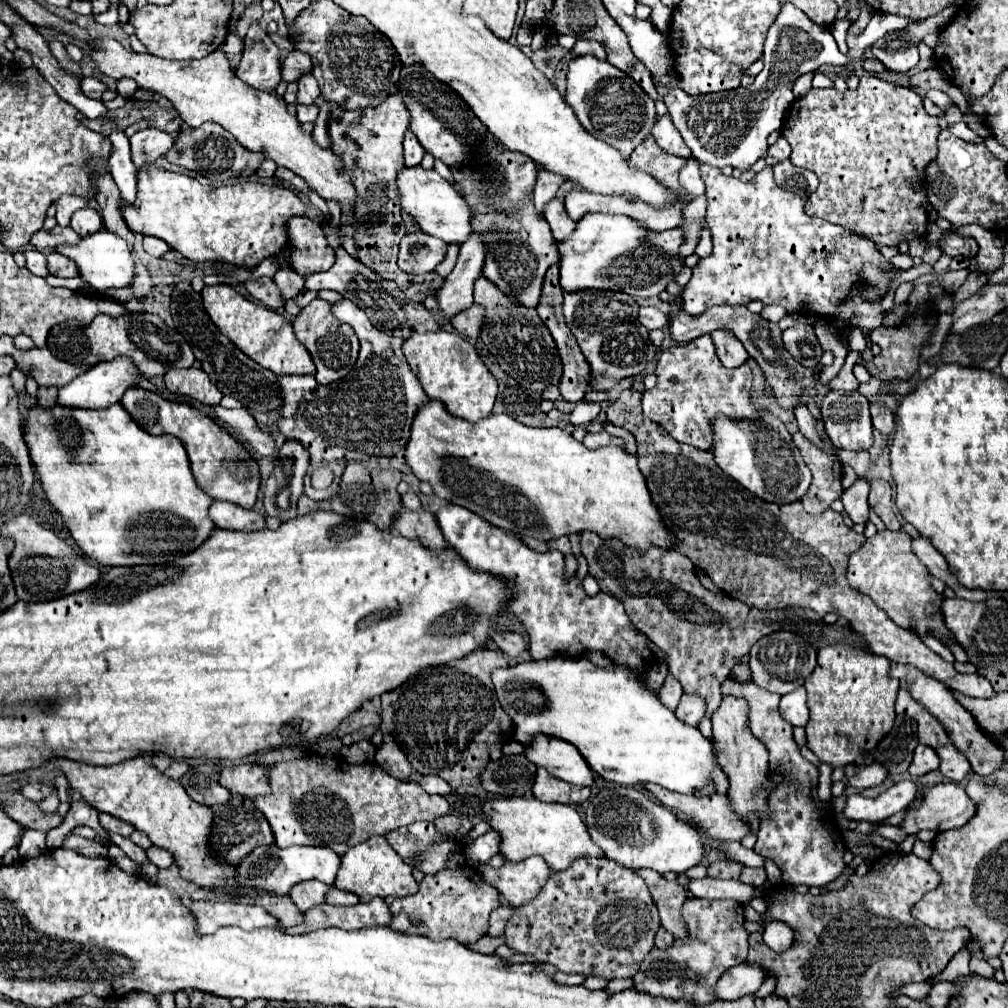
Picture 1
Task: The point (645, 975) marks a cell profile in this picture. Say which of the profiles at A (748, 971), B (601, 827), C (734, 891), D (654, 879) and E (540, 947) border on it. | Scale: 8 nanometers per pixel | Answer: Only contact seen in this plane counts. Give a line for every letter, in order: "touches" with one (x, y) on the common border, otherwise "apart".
A: touches (722, 975)
B: apart
C: touches (720, 898)
D: touches (683, 920)
E: touches (641, 960)

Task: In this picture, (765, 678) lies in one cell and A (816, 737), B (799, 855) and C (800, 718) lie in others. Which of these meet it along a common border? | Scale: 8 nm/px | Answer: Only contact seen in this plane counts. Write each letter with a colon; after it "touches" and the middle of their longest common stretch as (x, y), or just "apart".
A: touches (812, 669)
B: touches (764, 689)
C: touches (792, 691)

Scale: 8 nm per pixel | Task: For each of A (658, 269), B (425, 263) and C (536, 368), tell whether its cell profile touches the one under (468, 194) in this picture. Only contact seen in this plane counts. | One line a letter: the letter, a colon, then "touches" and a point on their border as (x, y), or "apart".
A: touches (557, 251)
B: apart
C: touches (506, 293)

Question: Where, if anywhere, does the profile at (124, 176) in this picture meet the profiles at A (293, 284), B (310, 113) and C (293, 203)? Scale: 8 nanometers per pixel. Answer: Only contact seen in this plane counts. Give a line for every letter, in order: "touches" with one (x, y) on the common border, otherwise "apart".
A: apart
B: apart
C: touches (136, 191)

